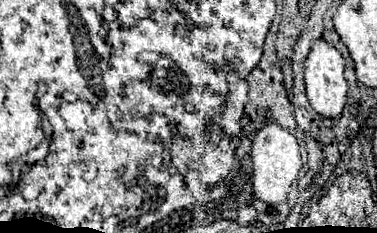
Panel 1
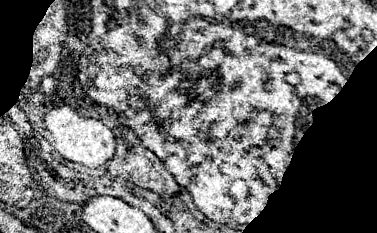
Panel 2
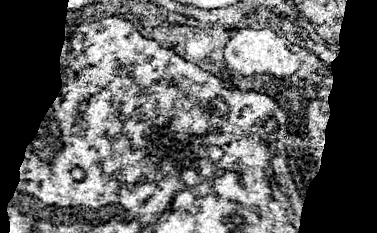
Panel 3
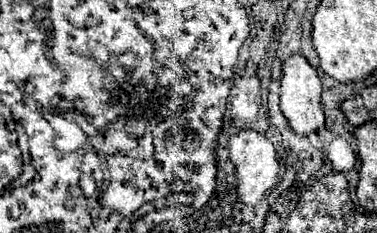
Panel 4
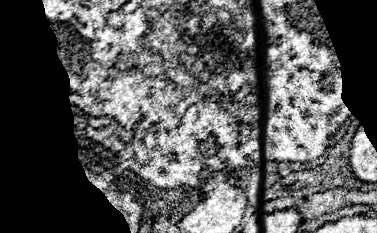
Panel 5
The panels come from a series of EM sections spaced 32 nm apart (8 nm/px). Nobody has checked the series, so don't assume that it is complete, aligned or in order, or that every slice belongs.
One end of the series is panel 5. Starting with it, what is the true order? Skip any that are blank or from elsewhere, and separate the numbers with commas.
5, 4, 3, 2, 1

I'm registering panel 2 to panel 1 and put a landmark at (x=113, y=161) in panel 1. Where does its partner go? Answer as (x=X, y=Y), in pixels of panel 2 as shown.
(x=166, y=0)

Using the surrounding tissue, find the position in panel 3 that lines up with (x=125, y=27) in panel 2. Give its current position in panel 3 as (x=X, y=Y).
(x=252, y=173)

